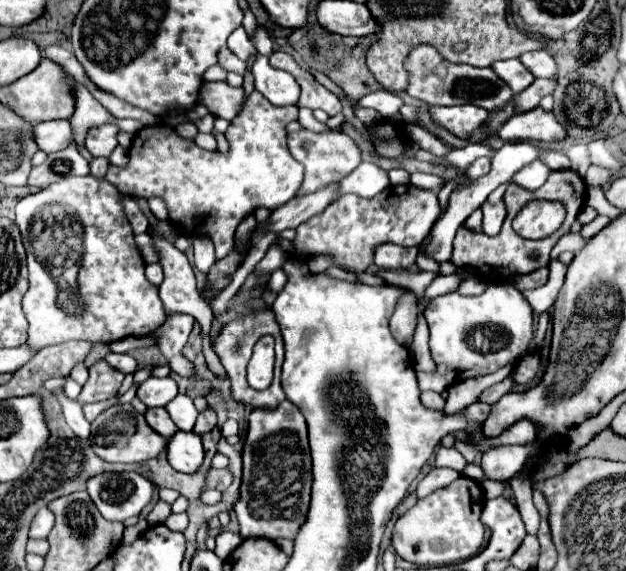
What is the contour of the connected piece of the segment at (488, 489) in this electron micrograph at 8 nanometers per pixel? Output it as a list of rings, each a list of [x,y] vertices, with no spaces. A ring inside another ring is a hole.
[[[506,481],[506,483],[482,483],[482,487],[484,487],[484,497],[486,497],[486,499],[496,499],[496,497],[500,497],[500,495],[504,493],[506,485],[508,485],[508,481]]]

